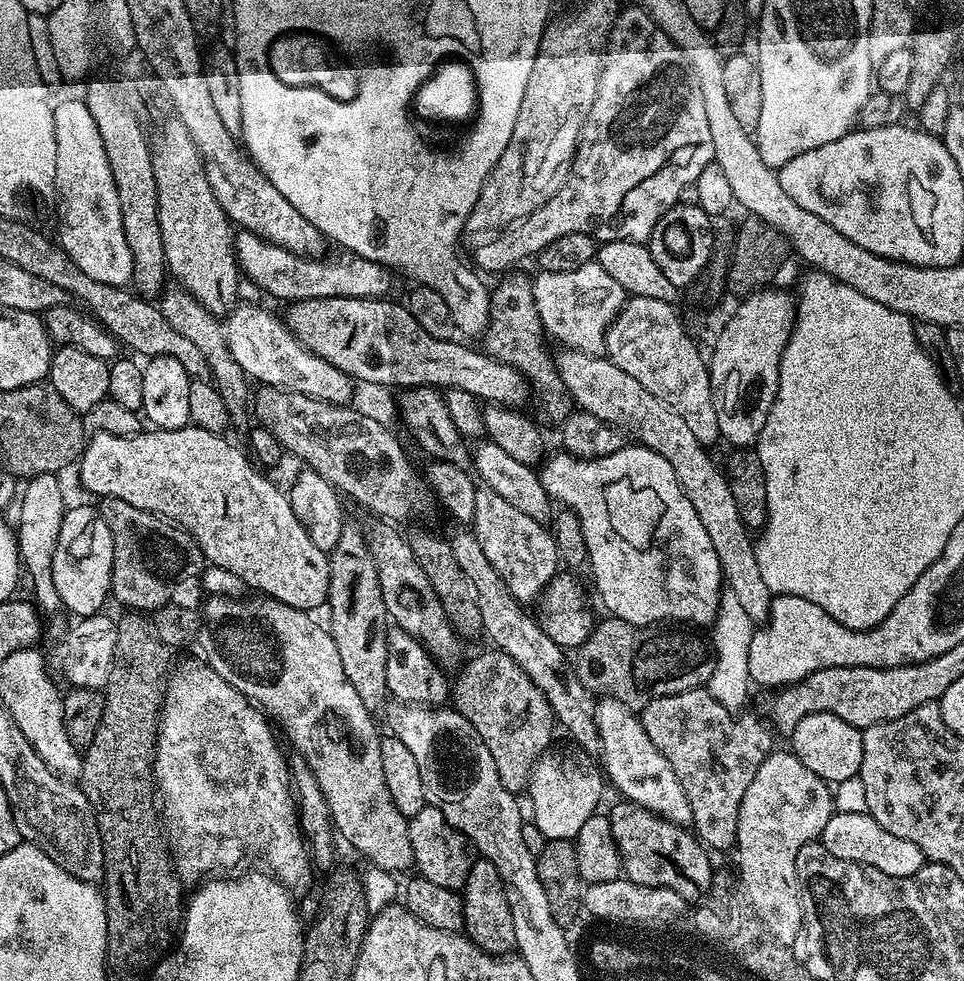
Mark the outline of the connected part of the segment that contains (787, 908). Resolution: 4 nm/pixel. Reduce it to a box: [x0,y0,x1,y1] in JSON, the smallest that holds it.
[734,750,834,946]

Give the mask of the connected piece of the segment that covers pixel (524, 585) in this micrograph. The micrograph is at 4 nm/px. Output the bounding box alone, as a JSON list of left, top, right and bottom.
[471,487,558,601]

